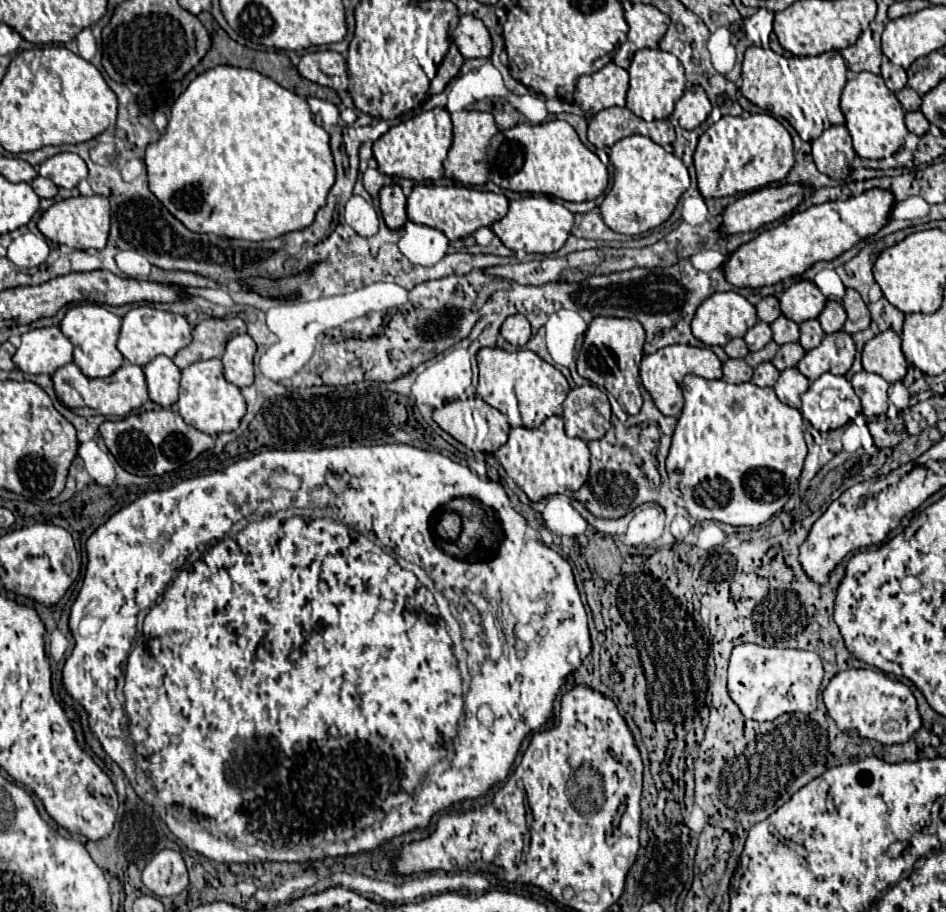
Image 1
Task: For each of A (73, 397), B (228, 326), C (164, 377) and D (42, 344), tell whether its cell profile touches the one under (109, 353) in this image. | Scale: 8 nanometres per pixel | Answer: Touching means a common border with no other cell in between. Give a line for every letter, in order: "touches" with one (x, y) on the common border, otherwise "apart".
A: touches (95, 378)
B: apart
C: apart
D: touches (67, 339)

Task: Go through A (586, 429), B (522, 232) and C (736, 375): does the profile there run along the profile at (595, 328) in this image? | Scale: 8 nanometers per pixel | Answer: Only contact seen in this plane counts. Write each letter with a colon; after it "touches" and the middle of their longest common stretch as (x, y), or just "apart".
A: touches (599, 386)
B: apart
C: apart

